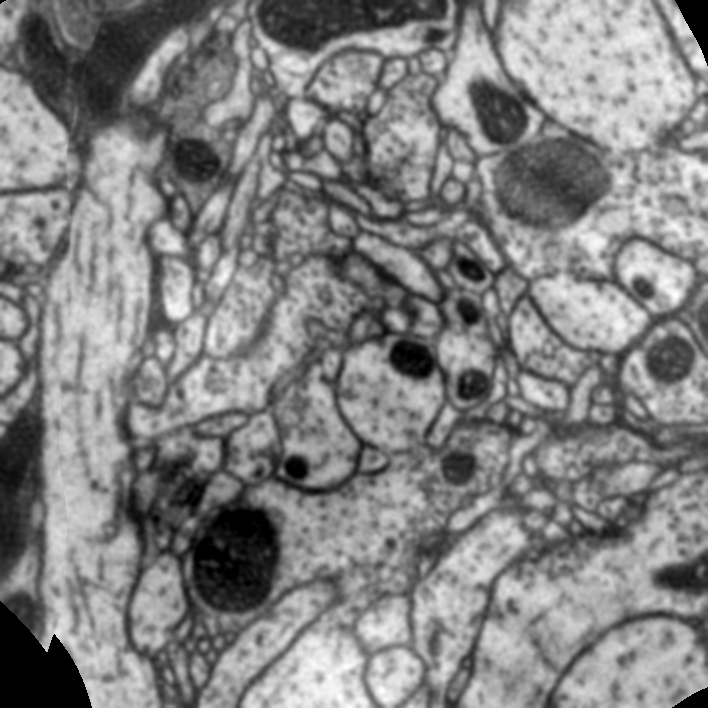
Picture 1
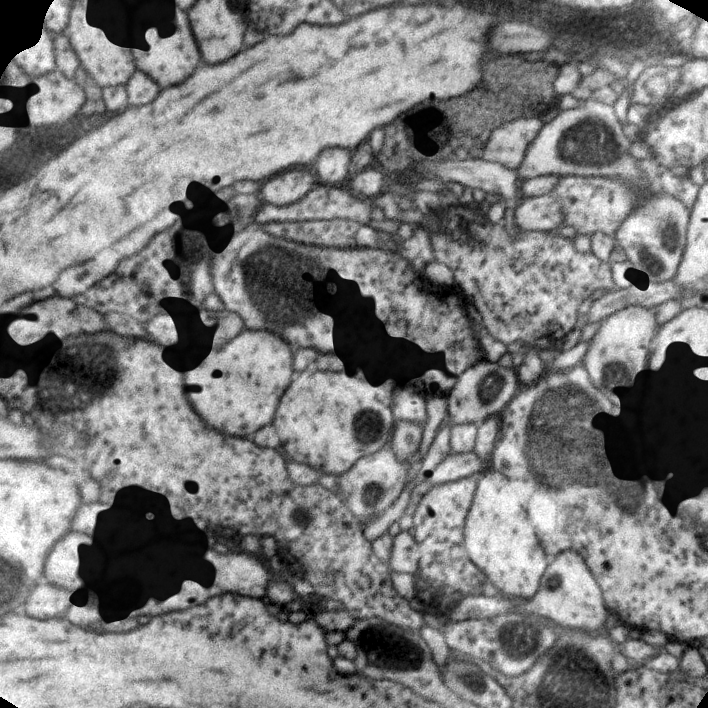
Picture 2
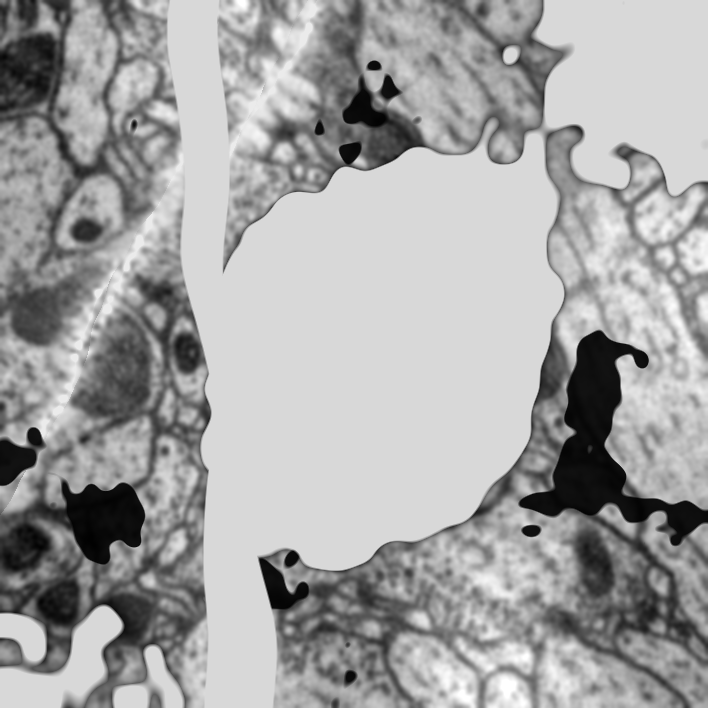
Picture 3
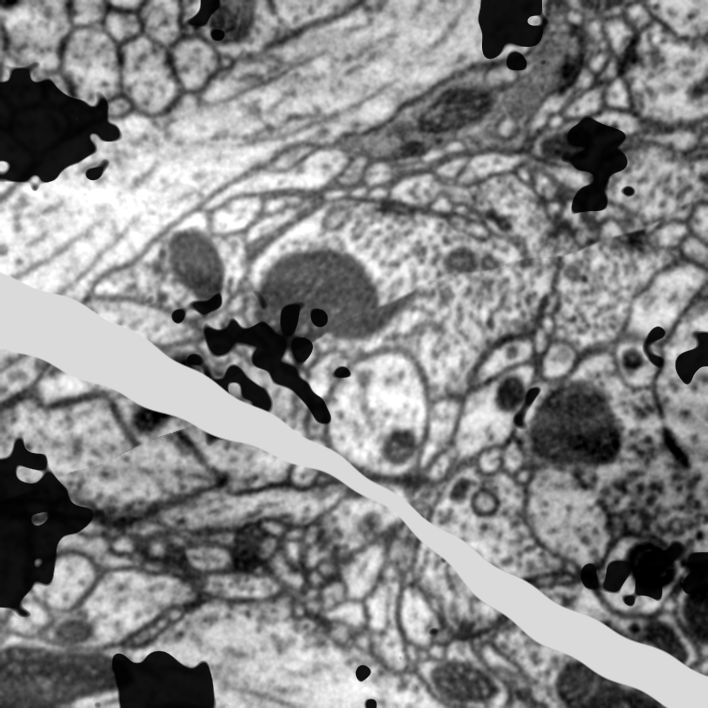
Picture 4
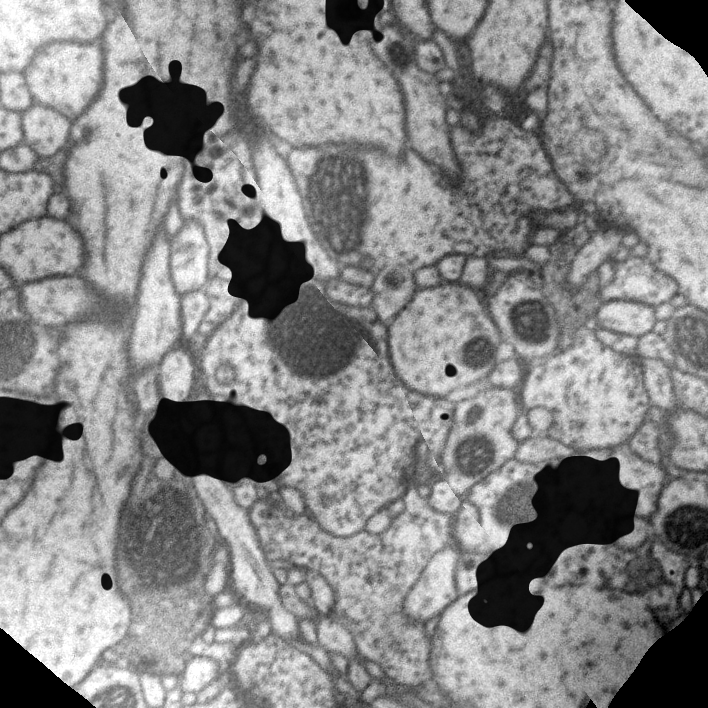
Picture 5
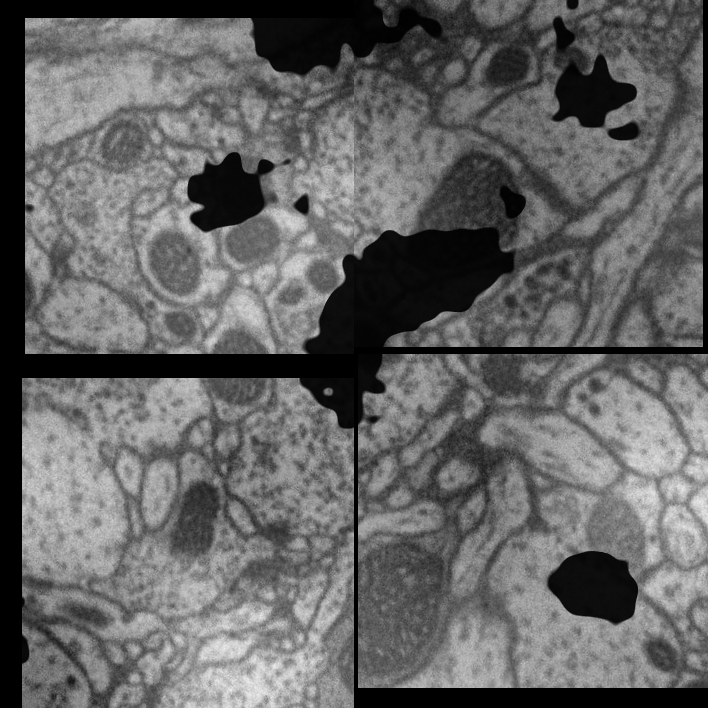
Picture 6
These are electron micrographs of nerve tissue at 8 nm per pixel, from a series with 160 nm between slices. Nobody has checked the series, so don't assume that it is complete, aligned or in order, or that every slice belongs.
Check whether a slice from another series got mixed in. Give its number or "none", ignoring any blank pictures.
none

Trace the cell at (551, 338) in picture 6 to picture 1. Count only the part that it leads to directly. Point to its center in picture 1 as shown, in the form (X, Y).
(177, 277)

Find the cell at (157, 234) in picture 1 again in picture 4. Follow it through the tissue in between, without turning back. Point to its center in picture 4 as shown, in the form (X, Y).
(318, 171)

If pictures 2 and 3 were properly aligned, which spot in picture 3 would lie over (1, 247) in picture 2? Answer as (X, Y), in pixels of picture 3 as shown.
(702, 464)

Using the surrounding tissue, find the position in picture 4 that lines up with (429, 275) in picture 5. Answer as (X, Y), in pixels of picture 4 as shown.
(317, 429)

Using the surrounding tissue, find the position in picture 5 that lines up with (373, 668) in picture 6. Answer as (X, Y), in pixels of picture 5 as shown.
(133, 601)

